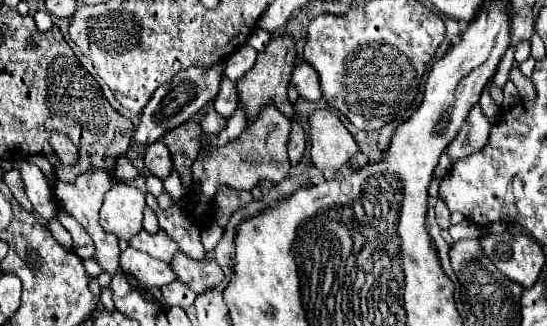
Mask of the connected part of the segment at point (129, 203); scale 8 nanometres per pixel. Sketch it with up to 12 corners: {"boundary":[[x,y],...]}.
{"boundary":[[114,183],[100,225],[130,241],[142,229],[144,191]]}

